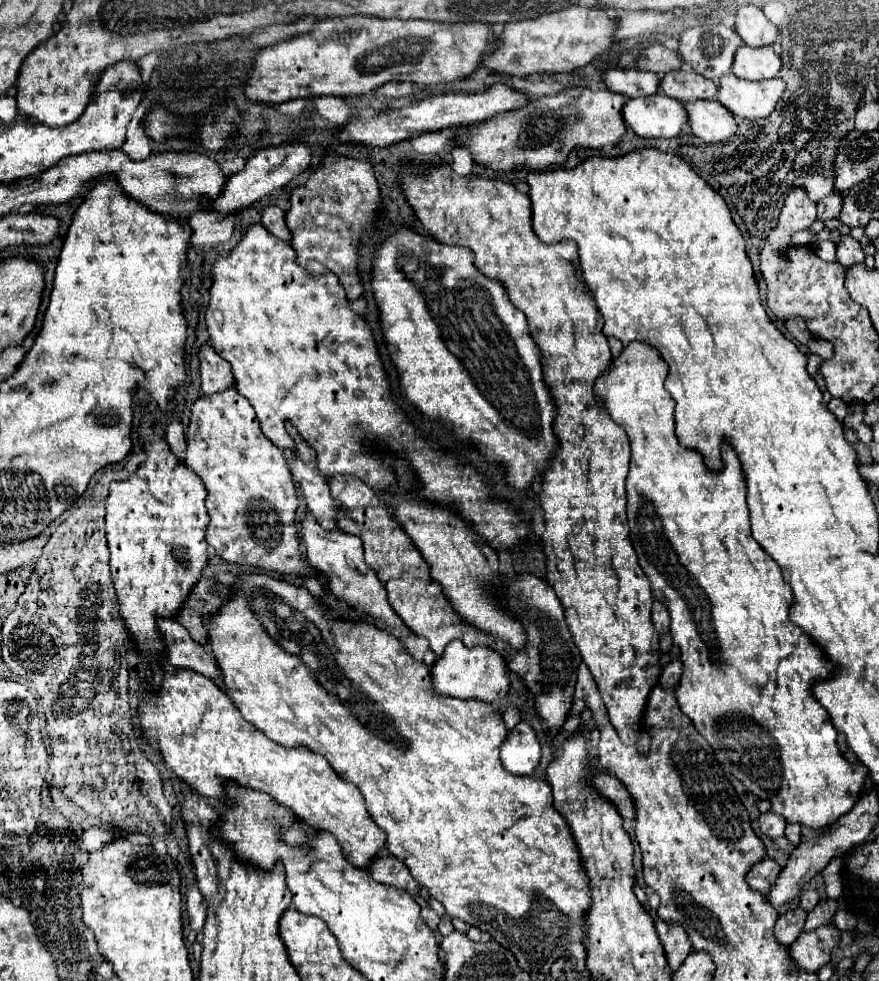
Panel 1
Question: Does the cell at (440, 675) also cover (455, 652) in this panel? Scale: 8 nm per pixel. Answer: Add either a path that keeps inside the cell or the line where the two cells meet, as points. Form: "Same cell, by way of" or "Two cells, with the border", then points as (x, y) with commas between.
Same cell, by way of (455, 667)

